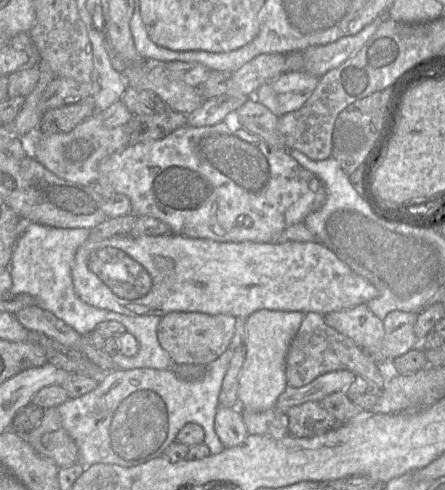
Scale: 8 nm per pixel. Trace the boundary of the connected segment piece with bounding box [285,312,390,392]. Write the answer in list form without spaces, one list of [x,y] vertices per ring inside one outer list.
[[[309,312],[305,314],[297,334],[290,343],[285,373],[287,385],[298,388],[327,372],[348,370],[366,379],[372,388],[370,391],[381,392],[388,375],[389,363],[387,362],[386,367],[378,364],[352,339],[327,325],[324,315]]]

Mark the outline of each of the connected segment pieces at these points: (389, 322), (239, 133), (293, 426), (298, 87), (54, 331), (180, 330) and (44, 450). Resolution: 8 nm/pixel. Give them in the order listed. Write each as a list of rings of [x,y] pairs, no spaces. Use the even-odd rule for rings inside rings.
[[[395,310],[383,320],[384,339],[382,352],[389,361],[417,347],[421,342],[417,339],[414,326],[419,313]]]
[[[224,122],[204,127],[187,125],[175,130],[163,139],[129,145],[123,150],[102,159],[98,165],[98,170],[113,186],[117,194],[124,194],[129,197],[132,204],[132,211],[129,214],[134,214],[138,217],[152,216],[158,218],[168,224],[175,235],[218,242],[281,244],[277,242],[281,233],[294,224],[303,223],[310,213],[319,210],[324,205],[327,198],[324,183],[314,173],[302,167],[287,149],[276,149],[244,128],[231,130]]]
[[[317,401],[293,406],[282,414],[288,417],[289,435],[299,438],[321,435],[340,425]]]
[[[291,71],[262,85],[254,98],[277,117],[300,109],[311,97],[320,77],[305,71]]]
[[[28,306],[15,313],[15,318],[31,332],[46,335],[71,349],[81,349],[83,336],[46,309]]]
[[[171,312],[162,316],[157,327],[161,347],[176,364],[208,365],[230,346],[235,332],[236,318],[231,315],[210,315],[201,312]]]
[[[57,407],[46,409],[41,422],[32,431],[26,434],[25,437],[27,442],[29,442],[37,453],[45,458],[53,460],[60,468],[69,467],[79,463],[78,447],[63,427]]]

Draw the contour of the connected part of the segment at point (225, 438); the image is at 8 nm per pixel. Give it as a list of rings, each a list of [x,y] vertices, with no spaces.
[[[219,405],[214,428],[225,448],[242,445],[249,435],[243,421],[242,411],[238,407],[228,408]]]

